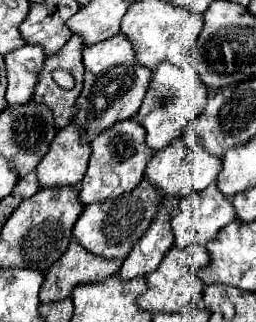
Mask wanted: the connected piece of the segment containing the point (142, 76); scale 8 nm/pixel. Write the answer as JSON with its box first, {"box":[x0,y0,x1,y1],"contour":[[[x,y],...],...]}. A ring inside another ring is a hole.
{"box":[74,35,152,141],"contour":[[[114,35],[102,43],[94,43],[84,49],[84,91],[78,97],[78,115],[74,123],[86,129],[84,137],[92,141],[100,131],[112,127],[116,121],[130,119],[138,113],[142,103],[142,95],[146,95],[146,87],[150,85],[152,69],[142,67],[134,55],[132,43],[124,35]]]}

